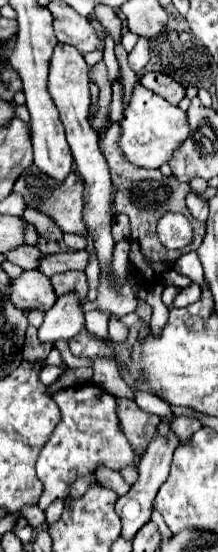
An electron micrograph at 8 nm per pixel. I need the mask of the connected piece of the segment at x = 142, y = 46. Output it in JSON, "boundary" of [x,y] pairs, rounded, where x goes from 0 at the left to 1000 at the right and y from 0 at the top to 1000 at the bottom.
{"boundary":[[[633,69],[615,91],[587,98],[587,112],[596,112],[596,123],[615,130],[642,130],[688,109],[688,80],[679,80],[679,69]]]}

